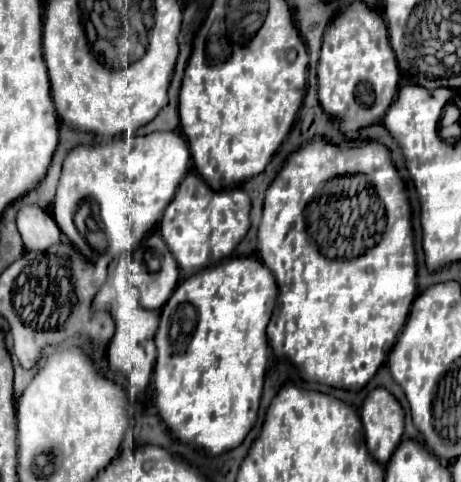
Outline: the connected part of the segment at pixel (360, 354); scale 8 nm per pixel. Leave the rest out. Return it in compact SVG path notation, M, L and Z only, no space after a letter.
M314 138L300 146L296 152L292 152L286 158L284 168L278 172L278 176L272 180L272 184L266 190L264 198L264 216L258 228L258 252L276 278L278 284L278 304L268 324L268 342L278 356L286 356L298 370L302 372L302 378L308 382L320 382L334 388L346 388L346 390L360 390L366 386L366 382L376 374L376 370L386 362L386 356L390 354L392 346L396 344L396 338L400 330L404 328L404 322L408 318L410 306L416 298L416 252L414 252L414 234L412 234L412 222L410 222L410 200L406 194L406 184L402 182L392 158L390 150L376 142L376 140L364 140L362 146L350 146L342 148L338 144L328 142L326 138Z

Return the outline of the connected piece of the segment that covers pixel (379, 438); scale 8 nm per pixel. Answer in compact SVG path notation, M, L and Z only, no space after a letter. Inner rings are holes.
M376 388L366 396L360 418L370 454L386 464L404 434L404 410L400 402L386 388Z

